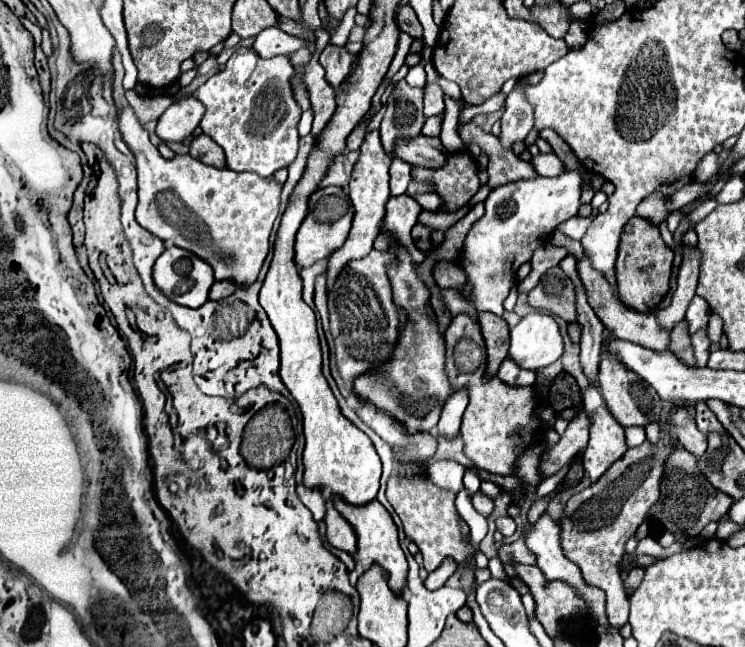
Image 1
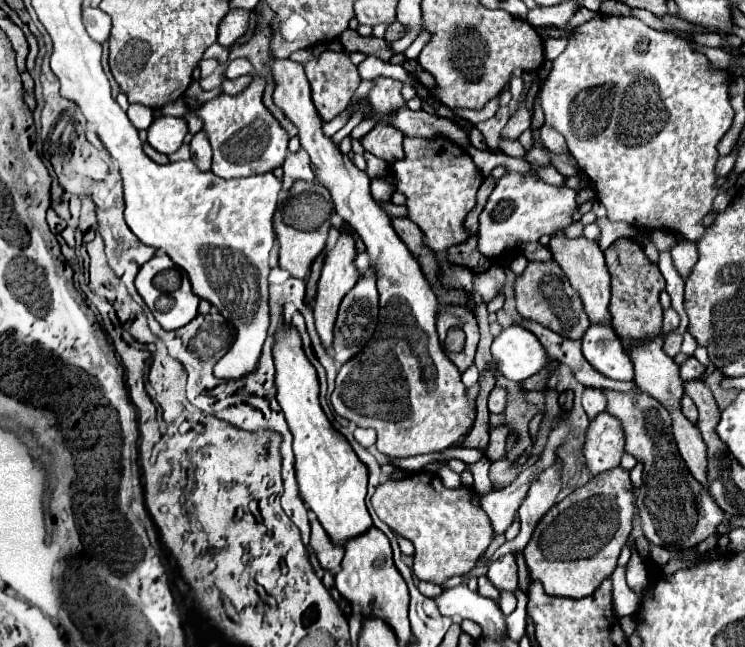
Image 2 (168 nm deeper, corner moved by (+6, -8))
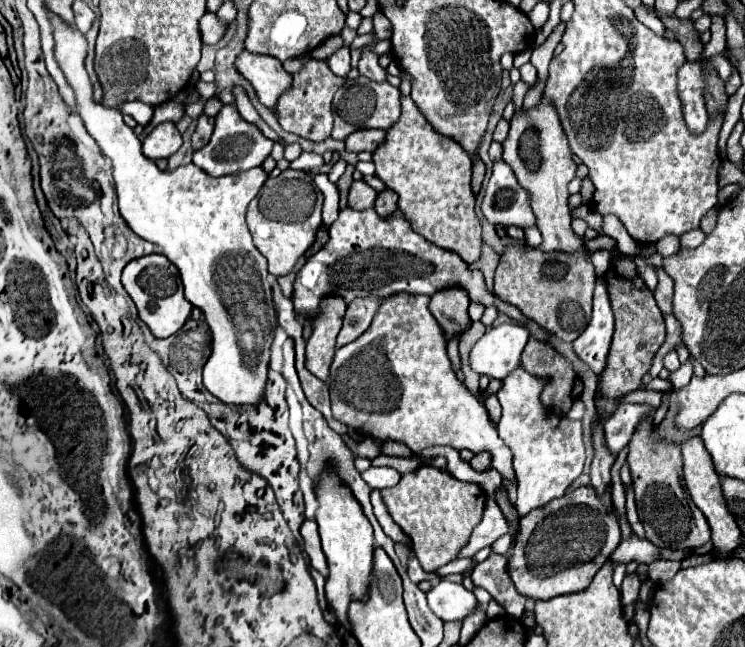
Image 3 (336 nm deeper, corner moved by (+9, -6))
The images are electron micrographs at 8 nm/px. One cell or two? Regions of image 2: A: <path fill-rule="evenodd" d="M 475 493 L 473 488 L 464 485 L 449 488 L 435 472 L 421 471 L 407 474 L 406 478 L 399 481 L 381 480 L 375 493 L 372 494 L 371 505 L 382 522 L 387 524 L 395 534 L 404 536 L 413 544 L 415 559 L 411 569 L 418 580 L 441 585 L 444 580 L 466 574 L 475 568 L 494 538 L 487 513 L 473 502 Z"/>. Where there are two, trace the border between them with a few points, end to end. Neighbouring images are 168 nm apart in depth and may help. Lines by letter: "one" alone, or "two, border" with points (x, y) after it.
A: one

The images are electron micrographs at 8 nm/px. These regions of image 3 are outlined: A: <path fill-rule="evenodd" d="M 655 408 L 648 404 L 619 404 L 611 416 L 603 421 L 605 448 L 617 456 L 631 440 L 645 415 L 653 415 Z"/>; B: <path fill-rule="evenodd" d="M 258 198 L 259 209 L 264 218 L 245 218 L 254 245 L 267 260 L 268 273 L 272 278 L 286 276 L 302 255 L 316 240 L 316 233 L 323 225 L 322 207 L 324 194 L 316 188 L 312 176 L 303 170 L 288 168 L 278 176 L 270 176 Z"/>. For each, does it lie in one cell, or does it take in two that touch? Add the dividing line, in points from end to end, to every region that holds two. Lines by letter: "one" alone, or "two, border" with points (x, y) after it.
A: one
B: one

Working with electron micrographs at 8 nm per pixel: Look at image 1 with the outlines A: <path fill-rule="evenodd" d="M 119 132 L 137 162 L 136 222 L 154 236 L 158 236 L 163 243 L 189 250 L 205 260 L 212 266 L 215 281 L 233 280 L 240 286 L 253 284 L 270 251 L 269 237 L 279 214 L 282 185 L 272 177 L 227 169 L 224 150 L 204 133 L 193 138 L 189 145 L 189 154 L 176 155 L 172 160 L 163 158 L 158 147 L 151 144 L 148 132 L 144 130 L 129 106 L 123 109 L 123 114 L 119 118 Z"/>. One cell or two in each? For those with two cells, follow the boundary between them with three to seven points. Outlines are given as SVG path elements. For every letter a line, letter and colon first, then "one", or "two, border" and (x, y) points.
A: two, border (188, 154), (208, 165), (226, 168)

